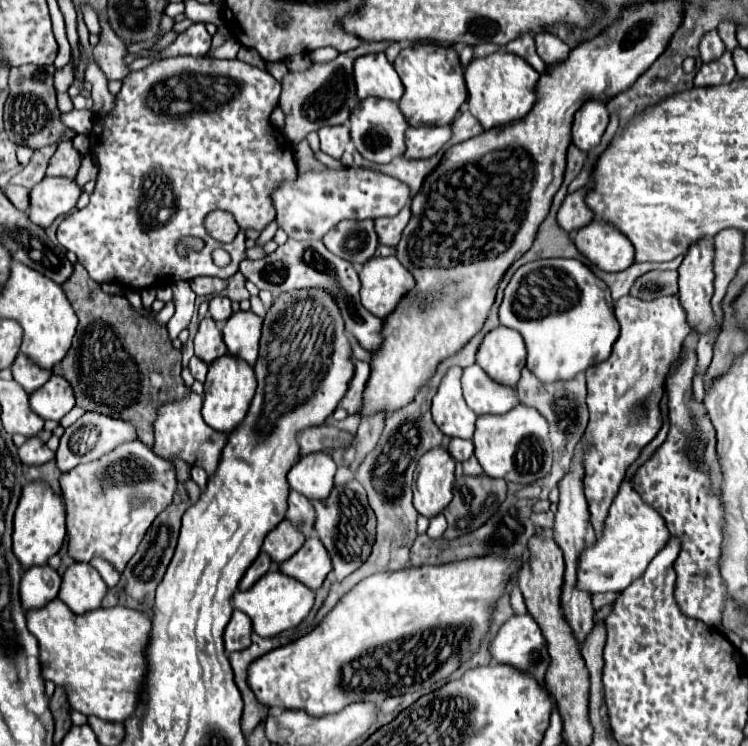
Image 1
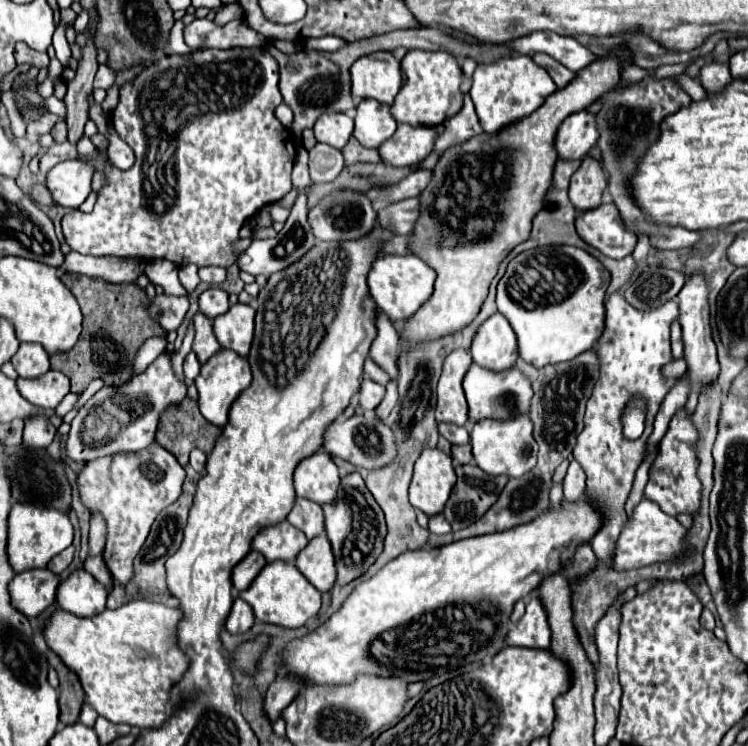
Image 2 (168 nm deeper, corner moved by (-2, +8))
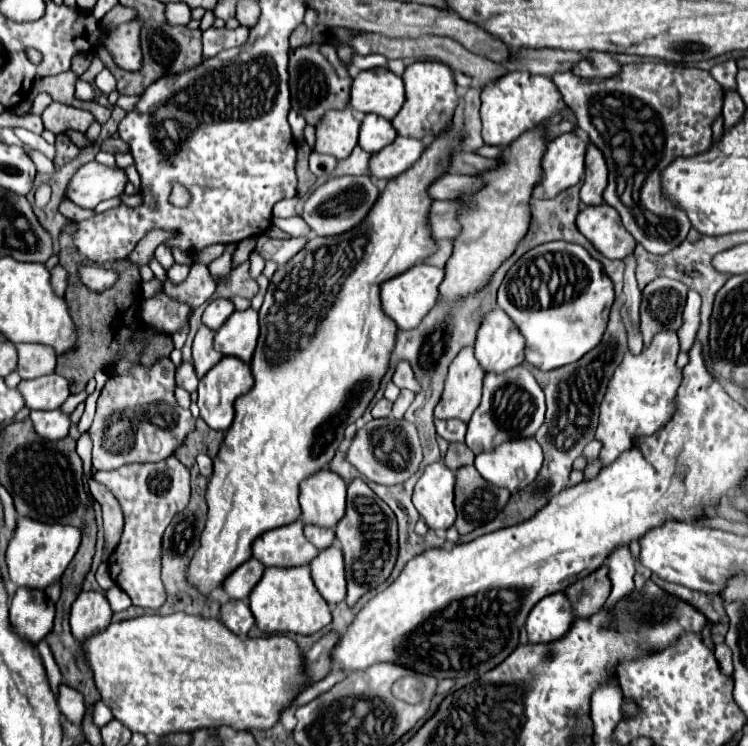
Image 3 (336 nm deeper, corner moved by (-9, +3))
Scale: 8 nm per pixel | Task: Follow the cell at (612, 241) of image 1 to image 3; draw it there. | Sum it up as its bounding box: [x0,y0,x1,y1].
[576,205,634,259]

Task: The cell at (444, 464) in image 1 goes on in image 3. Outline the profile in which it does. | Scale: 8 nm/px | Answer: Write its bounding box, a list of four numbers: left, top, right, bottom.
[412,461,456,529]

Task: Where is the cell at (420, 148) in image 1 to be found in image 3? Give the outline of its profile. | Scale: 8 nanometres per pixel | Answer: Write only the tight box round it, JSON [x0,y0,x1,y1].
[370,137,426,179]

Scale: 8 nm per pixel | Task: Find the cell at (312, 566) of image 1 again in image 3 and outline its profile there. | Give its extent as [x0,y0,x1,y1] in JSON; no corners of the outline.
[310,545,346,603]

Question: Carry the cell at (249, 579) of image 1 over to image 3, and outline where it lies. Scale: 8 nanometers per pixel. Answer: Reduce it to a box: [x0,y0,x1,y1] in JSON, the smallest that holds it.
[224,557,266,599]

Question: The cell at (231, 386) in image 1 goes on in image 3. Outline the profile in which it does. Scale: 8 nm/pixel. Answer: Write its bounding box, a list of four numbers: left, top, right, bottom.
[198,357,254,431]

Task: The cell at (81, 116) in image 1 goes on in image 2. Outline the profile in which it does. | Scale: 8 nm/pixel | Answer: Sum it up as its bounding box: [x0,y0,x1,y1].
[43,96,67,116]

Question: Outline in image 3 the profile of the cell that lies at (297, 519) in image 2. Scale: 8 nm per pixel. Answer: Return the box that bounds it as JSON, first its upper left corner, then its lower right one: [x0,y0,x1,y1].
[304,525,334,551]

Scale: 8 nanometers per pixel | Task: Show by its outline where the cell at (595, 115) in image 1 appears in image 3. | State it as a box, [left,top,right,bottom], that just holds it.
[532,133,588,197]

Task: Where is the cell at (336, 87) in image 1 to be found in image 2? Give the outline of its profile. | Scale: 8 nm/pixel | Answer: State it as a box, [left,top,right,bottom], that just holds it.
[271,28,513,136]

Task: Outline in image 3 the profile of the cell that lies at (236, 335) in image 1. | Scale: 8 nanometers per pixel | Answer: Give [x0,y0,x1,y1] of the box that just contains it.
[214,307,258,363]

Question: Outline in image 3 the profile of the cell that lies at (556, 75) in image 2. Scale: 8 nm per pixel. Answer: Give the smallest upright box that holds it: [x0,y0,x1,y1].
[552,63,724,255]

